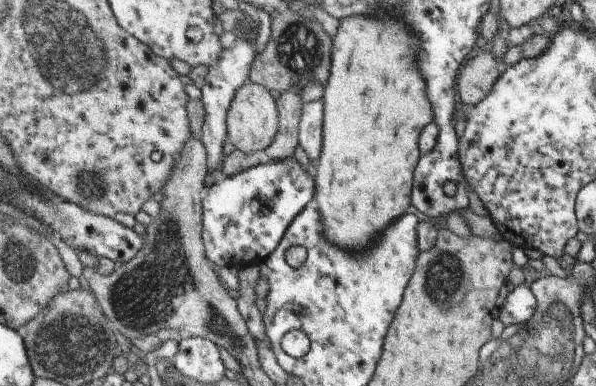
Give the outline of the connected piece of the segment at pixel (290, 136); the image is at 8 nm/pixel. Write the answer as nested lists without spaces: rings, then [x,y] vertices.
[[[297,88],[280,92],[277,102],[280,113],[279,133],[265,151],[273,160],[286,160],[293,157],[295,147],[300,145],[300,121],[305,104],[301,90]]]

